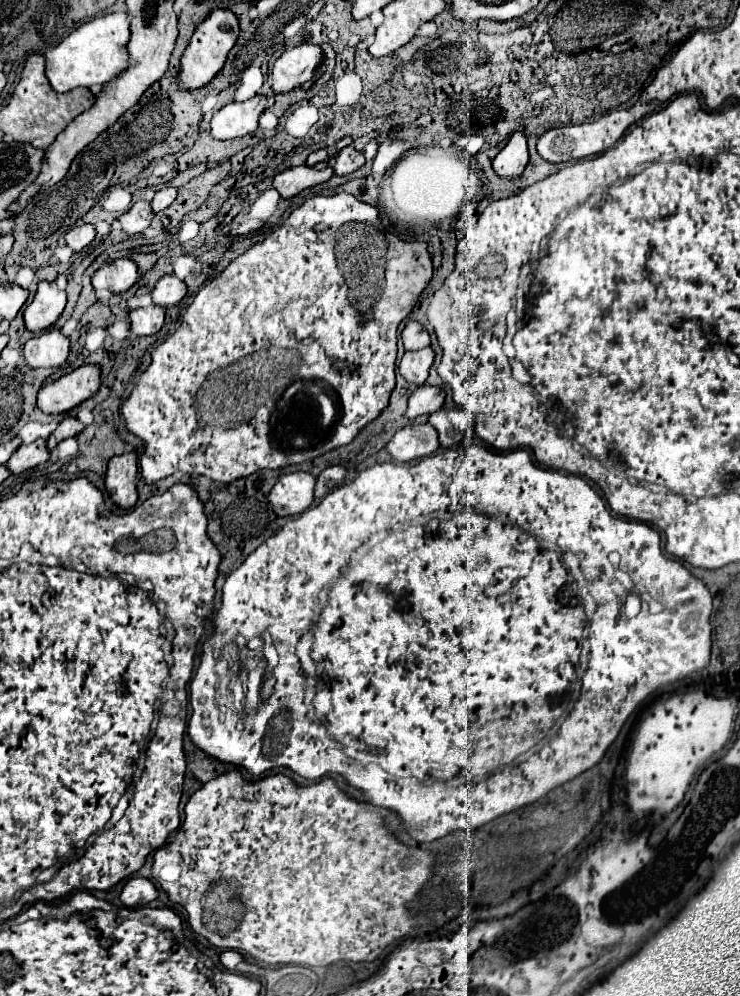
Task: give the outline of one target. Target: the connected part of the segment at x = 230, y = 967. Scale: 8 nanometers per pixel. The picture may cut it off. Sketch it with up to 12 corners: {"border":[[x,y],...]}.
{"border":[[223,951],[219,955],[227,971],[235,971],[241,955],[237,951]]}

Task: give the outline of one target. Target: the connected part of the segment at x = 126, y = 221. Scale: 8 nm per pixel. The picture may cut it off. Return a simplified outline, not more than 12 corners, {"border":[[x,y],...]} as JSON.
{"border":[[137,201],[119,217],[123,231],[133,237],[153,221],[149,203]]}

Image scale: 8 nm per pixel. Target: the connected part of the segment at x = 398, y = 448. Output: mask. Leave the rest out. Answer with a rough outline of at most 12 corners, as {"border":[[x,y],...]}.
{"border":[[429,423],[403,427],[387,443],[399,463],[435,453]]}

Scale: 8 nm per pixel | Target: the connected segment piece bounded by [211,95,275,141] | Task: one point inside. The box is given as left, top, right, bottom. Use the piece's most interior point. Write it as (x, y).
(237, 119)

